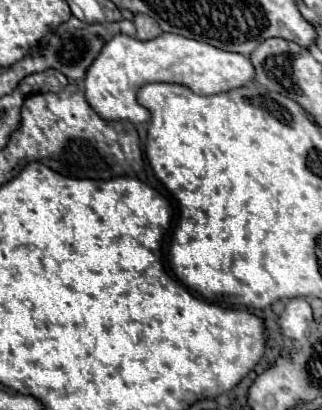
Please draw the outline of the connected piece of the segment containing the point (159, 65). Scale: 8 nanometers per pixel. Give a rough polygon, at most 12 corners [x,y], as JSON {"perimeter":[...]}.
{"perimeter":[[117,34],[85,72],[105,120],[143,124],[137,90],[219,94],[253,80],[249,58],[177,34]]}

